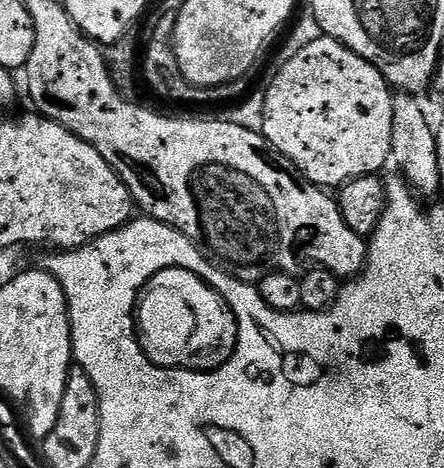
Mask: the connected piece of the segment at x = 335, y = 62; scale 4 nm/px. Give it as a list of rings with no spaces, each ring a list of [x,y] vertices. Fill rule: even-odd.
[[[316,36],[294,58],[289,58],[281,66],[281,71],[274,76],[269,82],[269,87],[265,90],[265,103],[261,106],[261,126],[259,125],[259,133],[267,139],[282,154],[293,169],[297,171],[300,177],[312,182],[314,186],[322,188],[340,188],[345,183],[358,178],[364,174],[377,174],[384,168],[385,162],[391,158],[391,124],[393,123],[393,99],[394,91],[391,89],[384,76],[373,67],[369,61],[363,56],[359,56],[355,52],[351,52],[351,48],[347,48],[343,44],[339,44],[334,38],[326,38],[324,36]]]

